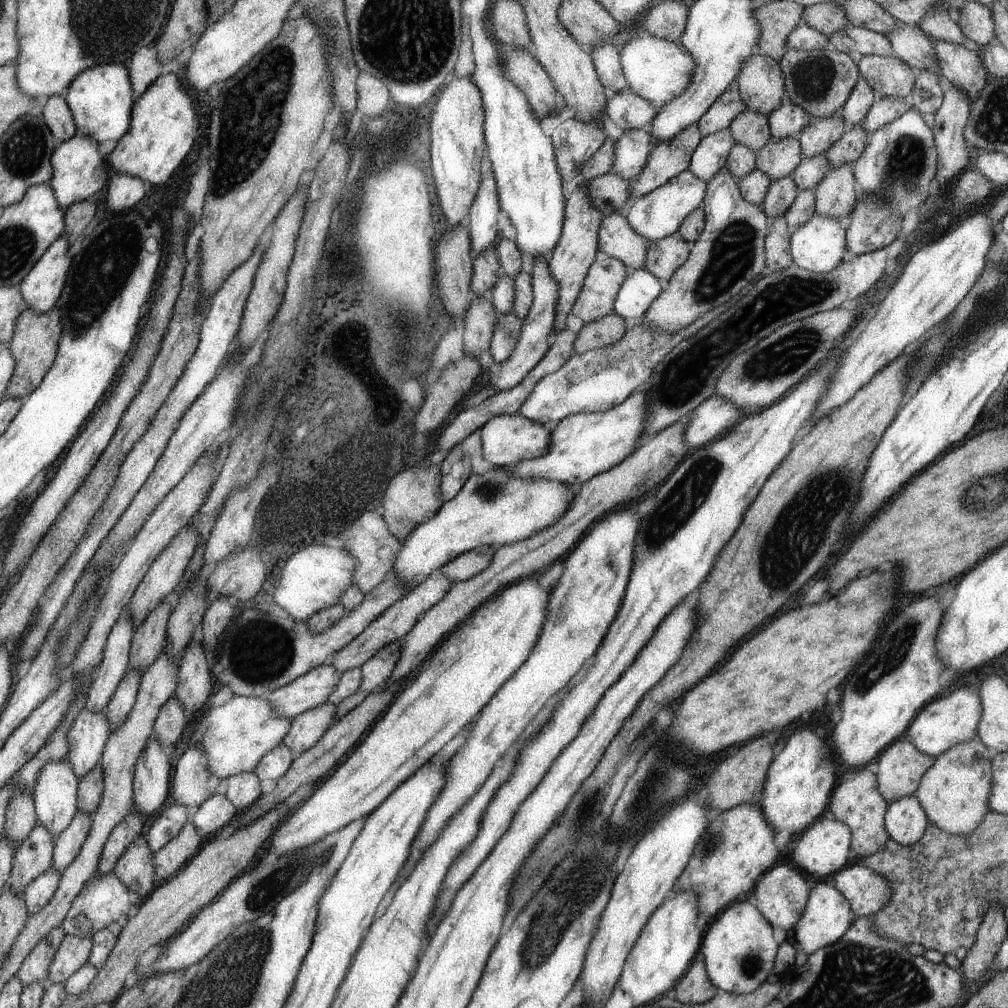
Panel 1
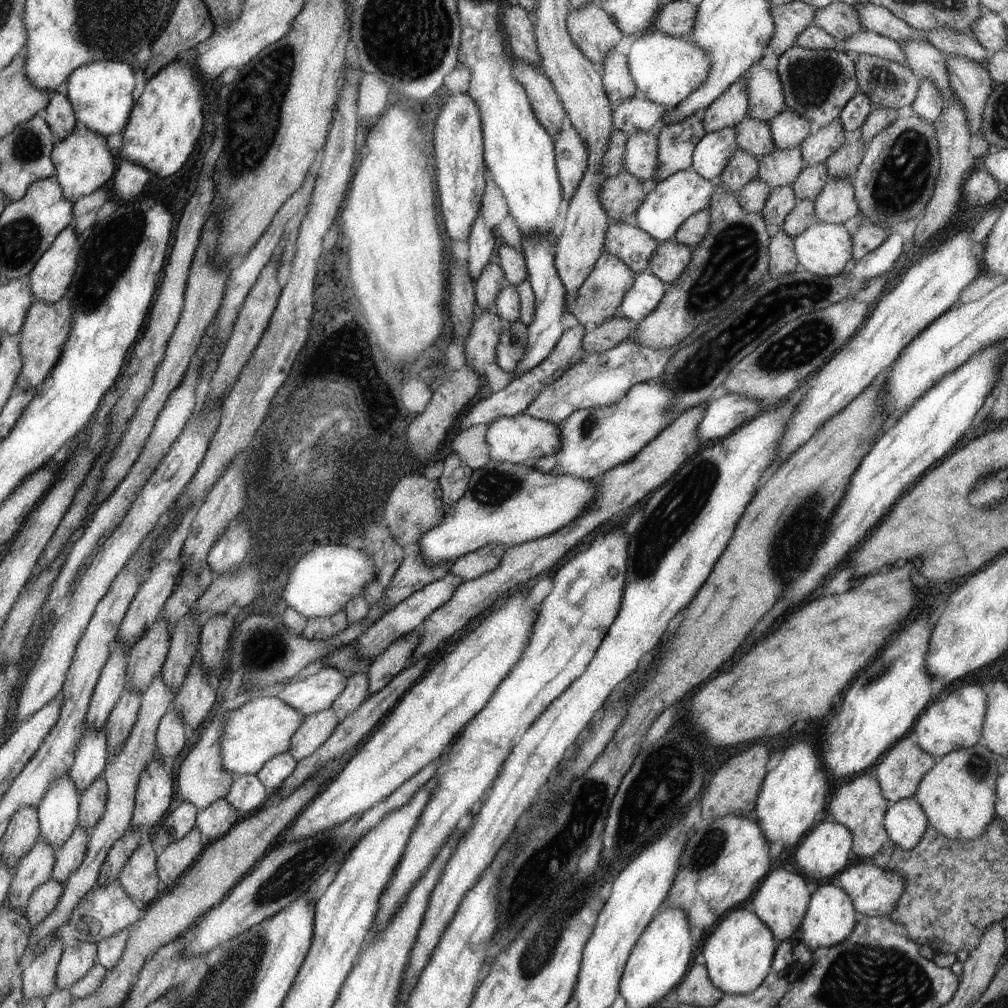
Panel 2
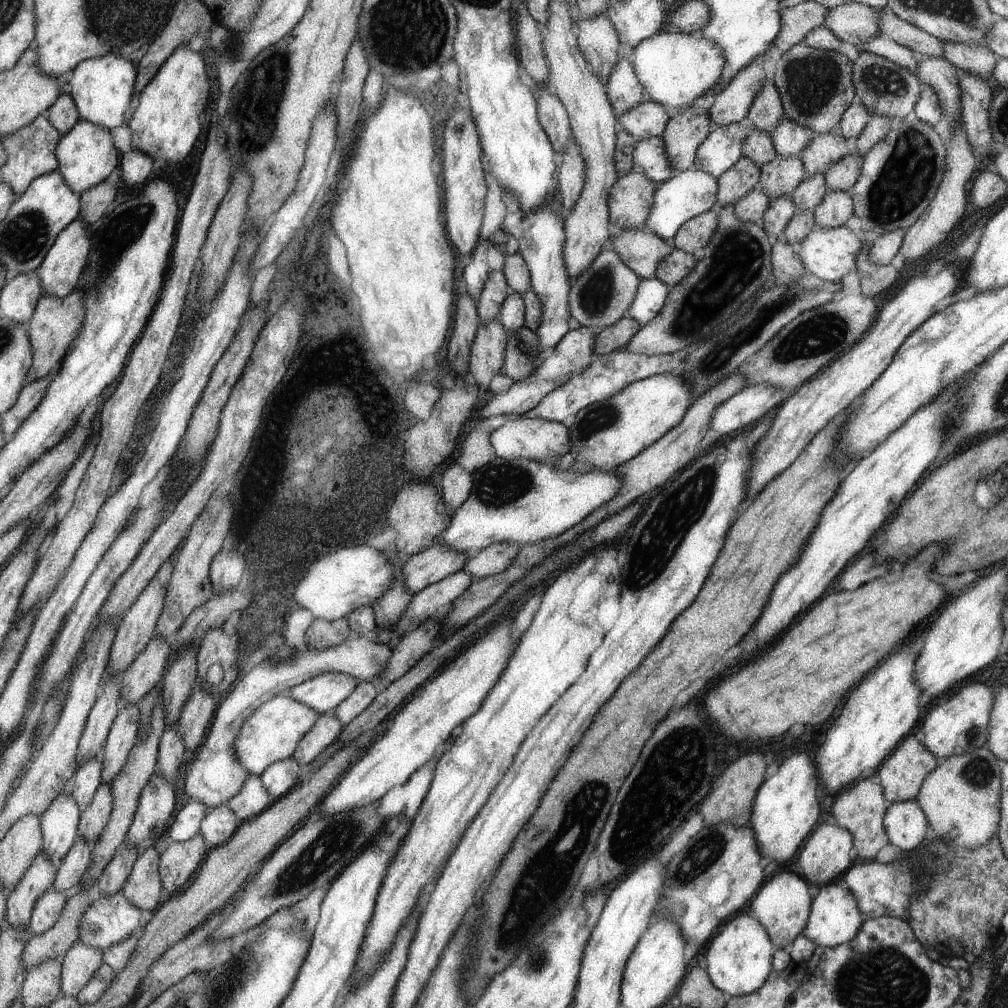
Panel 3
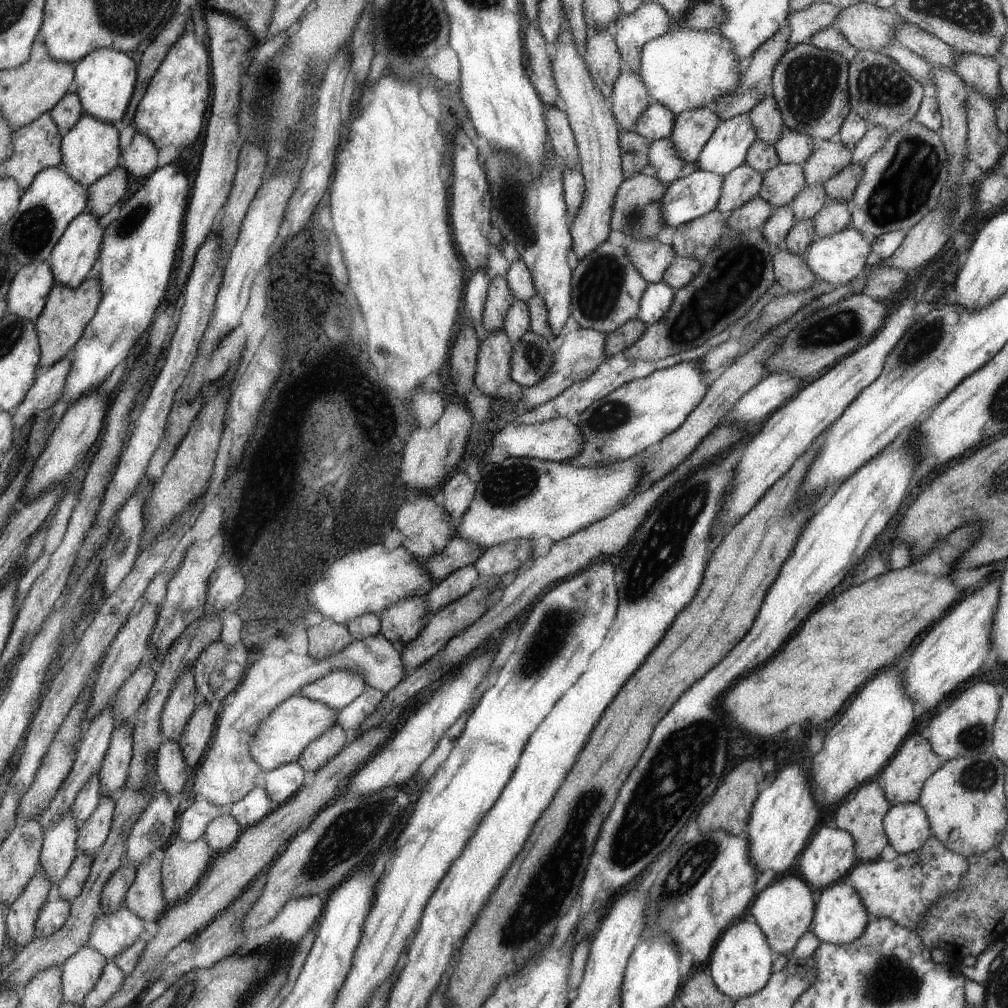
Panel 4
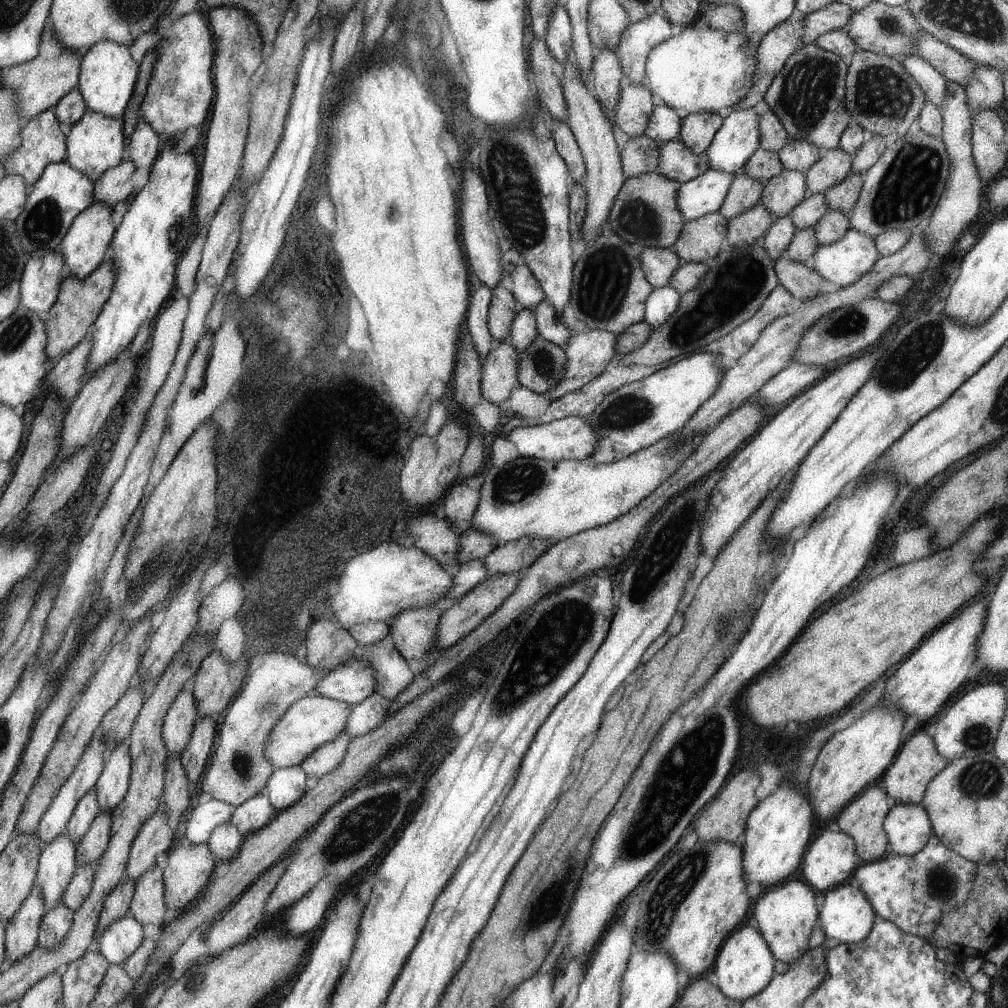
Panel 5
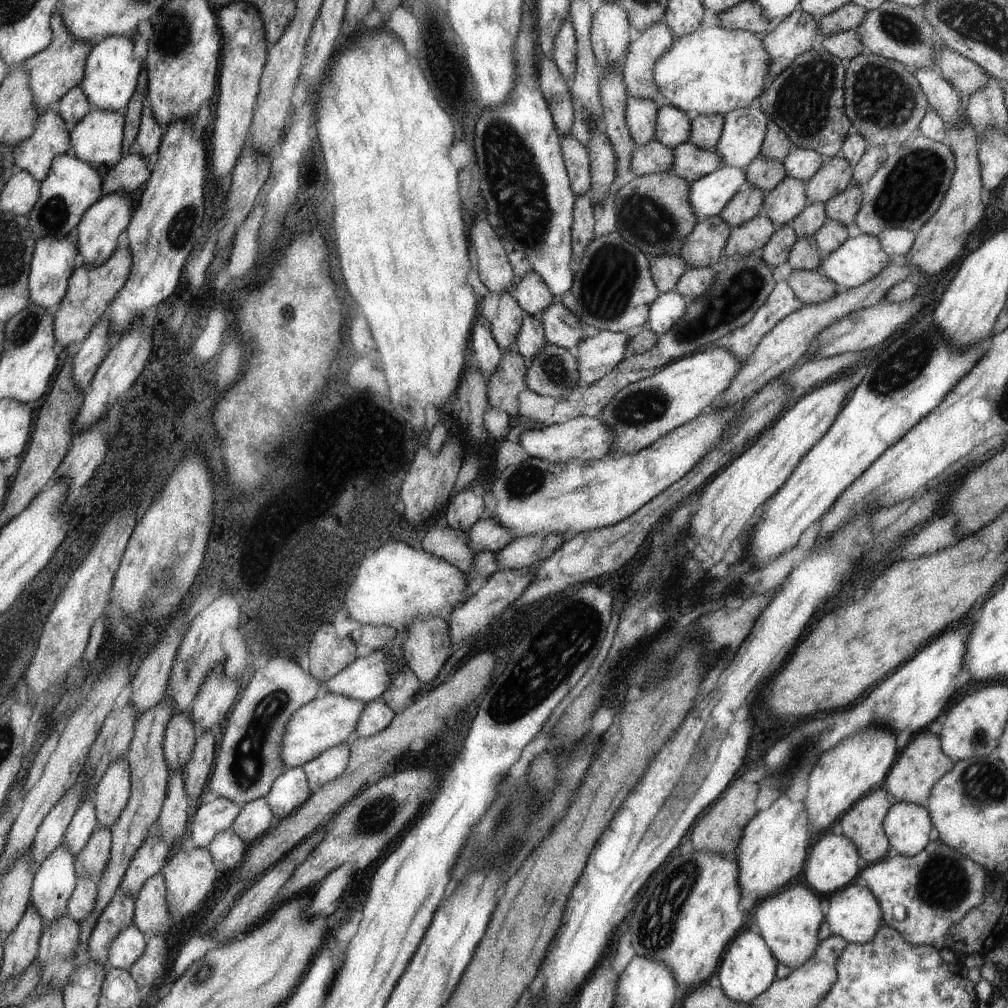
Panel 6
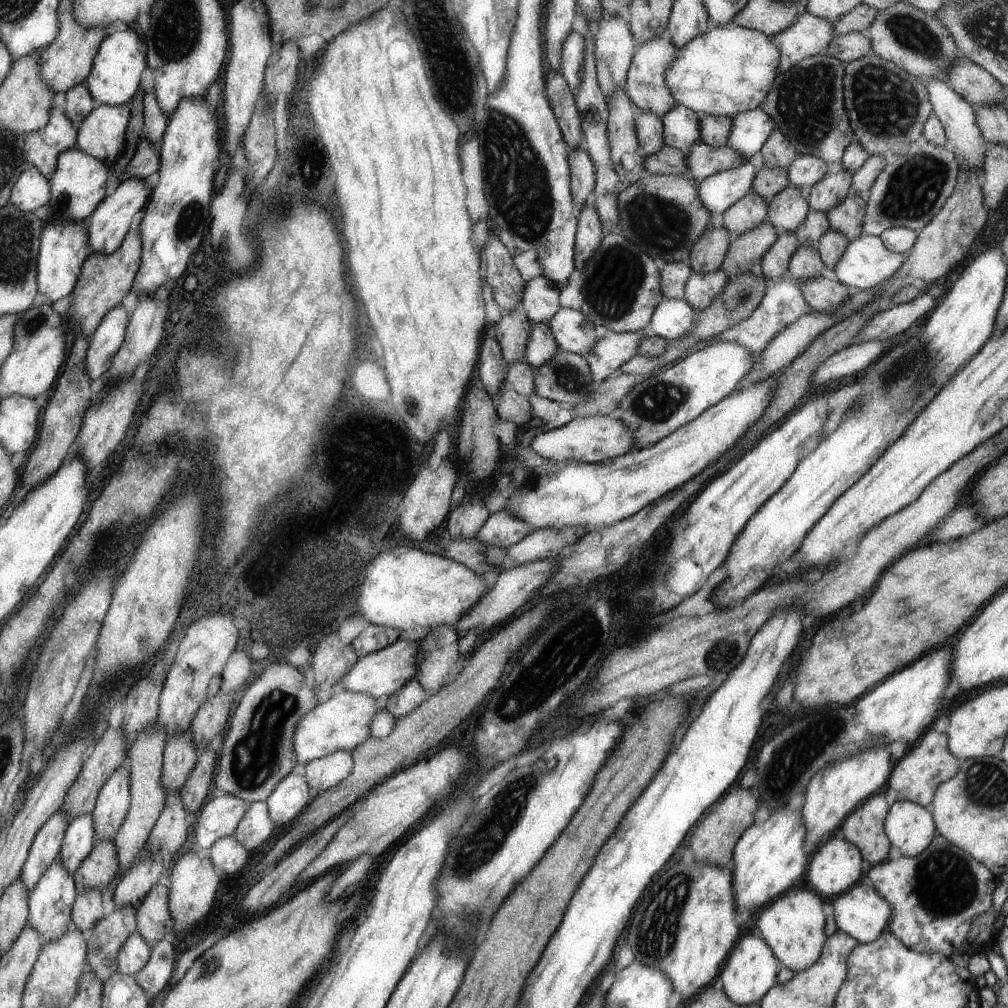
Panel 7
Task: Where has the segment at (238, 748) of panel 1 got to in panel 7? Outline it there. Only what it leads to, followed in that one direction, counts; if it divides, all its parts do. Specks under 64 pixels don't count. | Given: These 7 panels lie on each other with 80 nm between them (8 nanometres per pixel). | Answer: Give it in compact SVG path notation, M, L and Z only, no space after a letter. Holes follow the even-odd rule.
M344 688L336 690L327 702L320 703L300 719L294 738L298 765L304 766L312 759L325 757L336 751L354 753L355 748L371 736L372 717L382 705L383 701L368 693L357 693Z

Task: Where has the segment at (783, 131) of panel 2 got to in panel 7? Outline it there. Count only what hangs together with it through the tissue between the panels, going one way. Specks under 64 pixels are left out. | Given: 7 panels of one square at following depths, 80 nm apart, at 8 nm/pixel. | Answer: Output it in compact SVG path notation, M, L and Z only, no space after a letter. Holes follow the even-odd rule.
M797 154L794 162L787 168L790 184L797 189L804 186L812 188L827 175L830 167L828 162L818 157Z

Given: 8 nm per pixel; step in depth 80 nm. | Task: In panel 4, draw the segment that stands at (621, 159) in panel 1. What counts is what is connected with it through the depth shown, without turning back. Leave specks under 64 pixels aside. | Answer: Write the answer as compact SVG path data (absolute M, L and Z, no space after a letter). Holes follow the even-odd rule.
M669 138L652 142L648 151L648 172L653 173L666 186L691 175L696 169L696 162L689 163L683 159Z

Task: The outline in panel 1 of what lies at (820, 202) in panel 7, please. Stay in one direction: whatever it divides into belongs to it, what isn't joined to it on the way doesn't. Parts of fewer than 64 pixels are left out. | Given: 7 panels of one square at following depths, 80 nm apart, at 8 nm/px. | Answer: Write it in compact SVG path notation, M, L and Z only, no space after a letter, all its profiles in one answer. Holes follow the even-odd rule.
M840 114L831 117L811 117L811 122L799 132L798 140L806 159L824 155L838 139L843 138L848 122Z

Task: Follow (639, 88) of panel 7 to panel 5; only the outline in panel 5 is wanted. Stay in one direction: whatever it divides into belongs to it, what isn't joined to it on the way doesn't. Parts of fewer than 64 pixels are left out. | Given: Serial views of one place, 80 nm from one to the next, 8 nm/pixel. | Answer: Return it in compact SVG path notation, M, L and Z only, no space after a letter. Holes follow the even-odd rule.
M660 10L644 17L640 22L630 22L617 48L623 76L635 85L647 86L644 84L647 78L647 56L656 45L671 37L670 30L670 21Z

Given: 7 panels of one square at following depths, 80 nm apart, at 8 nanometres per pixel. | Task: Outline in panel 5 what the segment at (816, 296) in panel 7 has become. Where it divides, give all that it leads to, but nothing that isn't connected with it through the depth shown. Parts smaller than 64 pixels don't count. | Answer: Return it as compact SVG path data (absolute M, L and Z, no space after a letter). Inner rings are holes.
M784 256L776 261L779 284L785 286L794 298L801 301L813 299L822 284L822 276L810 265L790 261Z

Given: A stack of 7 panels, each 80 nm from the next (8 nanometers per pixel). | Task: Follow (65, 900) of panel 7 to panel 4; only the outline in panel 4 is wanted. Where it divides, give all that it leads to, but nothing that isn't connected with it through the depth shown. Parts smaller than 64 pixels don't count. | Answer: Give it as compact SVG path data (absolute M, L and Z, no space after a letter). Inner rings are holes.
M70 813L54 823L45 833L42 855L39 858L40 869L58 888L58 884L67 878L78 854L78 824Z

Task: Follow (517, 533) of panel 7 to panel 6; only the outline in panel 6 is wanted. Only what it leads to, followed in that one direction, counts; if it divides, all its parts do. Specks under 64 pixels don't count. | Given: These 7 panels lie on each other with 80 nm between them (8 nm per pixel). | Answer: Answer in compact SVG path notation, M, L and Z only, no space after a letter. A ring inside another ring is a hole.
M495 518L480 519L472 525L468 536L475 554L480 551L497 552L515 539L515 534Z

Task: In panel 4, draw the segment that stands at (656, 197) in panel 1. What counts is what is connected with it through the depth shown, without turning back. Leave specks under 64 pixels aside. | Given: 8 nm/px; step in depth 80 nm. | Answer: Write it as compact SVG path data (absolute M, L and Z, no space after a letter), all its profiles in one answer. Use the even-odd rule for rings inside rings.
M696 169L691 175L675 180L667 188L663 197L663 215L665 216L665 228L678 227L681 224L698 219L707 215L710 211L716 210L719 200L723 194L724 176L718 173L711 173Z

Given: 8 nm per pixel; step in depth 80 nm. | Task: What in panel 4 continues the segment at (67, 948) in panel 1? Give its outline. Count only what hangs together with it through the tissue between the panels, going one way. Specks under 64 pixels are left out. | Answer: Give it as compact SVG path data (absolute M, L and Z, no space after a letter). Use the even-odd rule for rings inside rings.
M86 946L71 956L61 969L63 1002L82 1006L103 973L107 958Z

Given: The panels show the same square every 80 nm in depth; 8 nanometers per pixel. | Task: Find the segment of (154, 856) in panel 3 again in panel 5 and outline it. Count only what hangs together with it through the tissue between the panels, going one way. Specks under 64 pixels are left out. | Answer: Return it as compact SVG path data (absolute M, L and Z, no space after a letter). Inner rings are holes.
M160 856L162 864L146 871L135 884L135 896L131 900L129 915L142 926L152 924L164 928L167 904L165 903L165 886L163 870L166 856Z

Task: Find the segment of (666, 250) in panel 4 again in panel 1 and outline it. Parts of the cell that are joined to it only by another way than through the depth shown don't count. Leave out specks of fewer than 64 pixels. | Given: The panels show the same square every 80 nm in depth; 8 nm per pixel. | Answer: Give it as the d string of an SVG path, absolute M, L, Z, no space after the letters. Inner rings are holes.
M612 213L603 218L599 228L599 250L623 261L629 270L644 268L649 244L648 239L630 226L624 213Z

